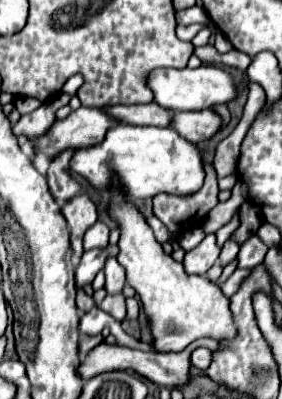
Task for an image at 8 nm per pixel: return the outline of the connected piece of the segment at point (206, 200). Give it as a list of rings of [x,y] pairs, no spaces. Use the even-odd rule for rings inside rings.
[[[205,162],[205,182],[203,186],[187,196],[177,194],[157,194],[153,198],[153,214],[167,226],[171,236],[179,236],[189,228],[199,226],[199,220],[217,204],[217,174],[213,164]]]

